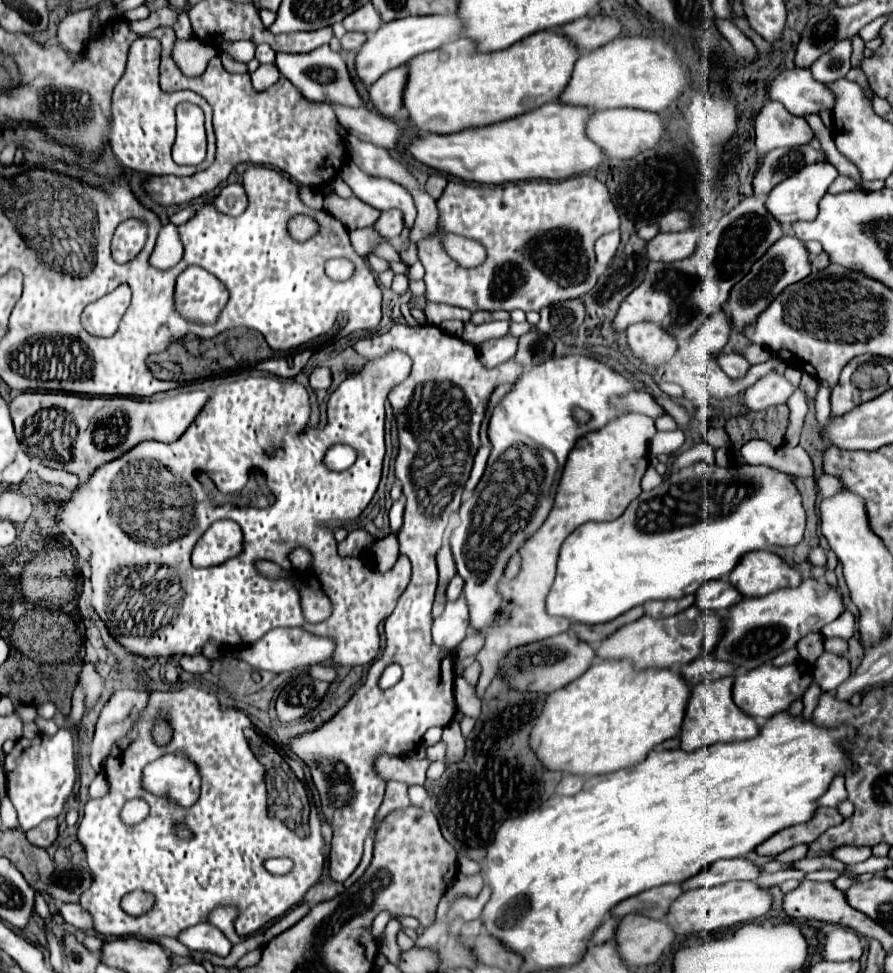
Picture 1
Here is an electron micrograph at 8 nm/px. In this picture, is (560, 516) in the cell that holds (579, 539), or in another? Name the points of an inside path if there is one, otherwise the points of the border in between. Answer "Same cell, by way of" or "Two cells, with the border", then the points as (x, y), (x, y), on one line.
Two cells, with the border (552, 587), (556, 577), (560, 548), (566, 541), (566, 538), (576, 528), (586, 524), (586, 522), (612, 521), (619, 518), (626, 511)

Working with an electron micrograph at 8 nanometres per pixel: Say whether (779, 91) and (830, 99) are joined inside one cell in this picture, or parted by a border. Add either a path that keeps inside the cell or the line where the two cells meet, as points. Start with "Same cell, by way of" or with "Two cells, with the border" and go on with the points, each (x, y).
Same cell, by way of (812, 87)

